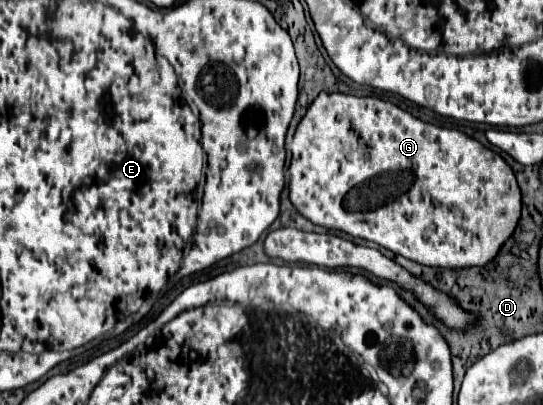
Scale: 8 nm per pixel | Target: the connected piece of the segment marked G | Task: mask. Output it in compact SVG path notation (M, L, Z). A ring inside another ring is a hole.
M320 93L314 103L308 107L308 113L300 121L294 139L292 139L292 161L290 161L290 201L292 205L314 225L322 225L328 229L340 229L352 237L360 237L366 241L372 241L392 253L400 253L416 263L432 265L432 267L484 267L494 255L498 253L500 245L514 233L516 223L520 219L520 189L516 183L516 177L512 169L506 165L506 161L494 153L492 149L484 147L476 139L470 139L468 135L436 127L432 123L424 123L410 113L402 111L398 105L390 101L382 101L376 97L354 97L354 95L342 95L342 93Z

